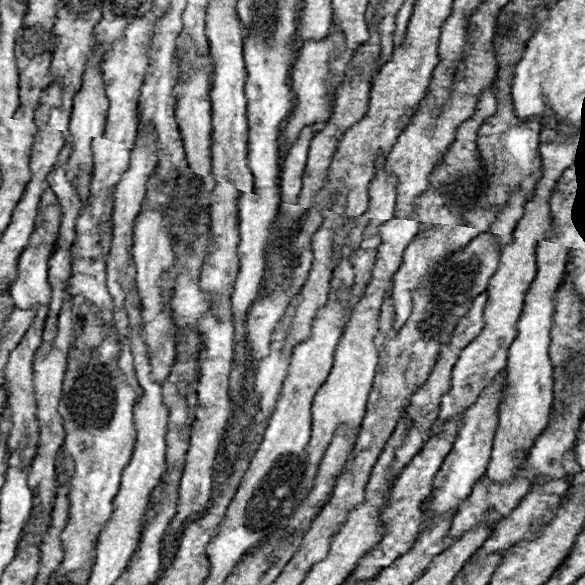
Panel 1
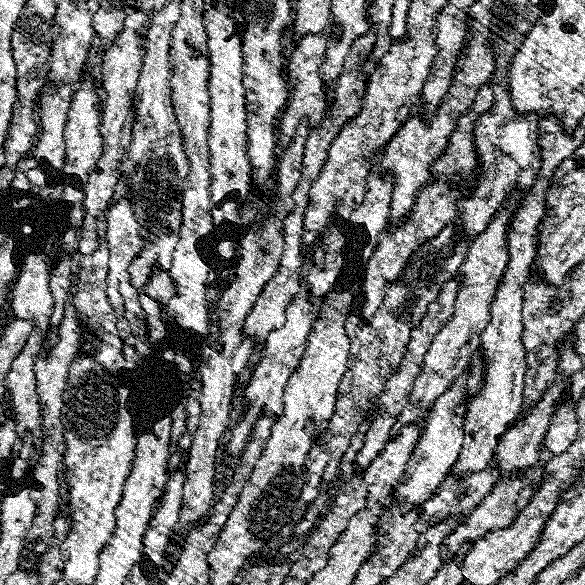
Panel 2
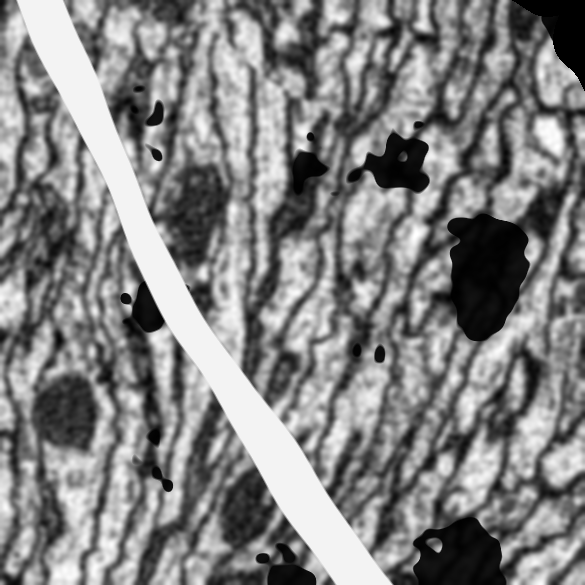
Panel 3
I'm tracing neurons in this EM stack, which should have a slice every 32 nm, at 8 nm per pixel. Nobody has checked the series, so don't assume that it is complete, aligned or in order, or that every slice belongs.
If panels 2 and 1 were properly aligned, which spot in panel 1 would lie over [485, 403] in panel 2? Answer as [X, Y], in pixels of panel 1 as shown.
[513, 417]

